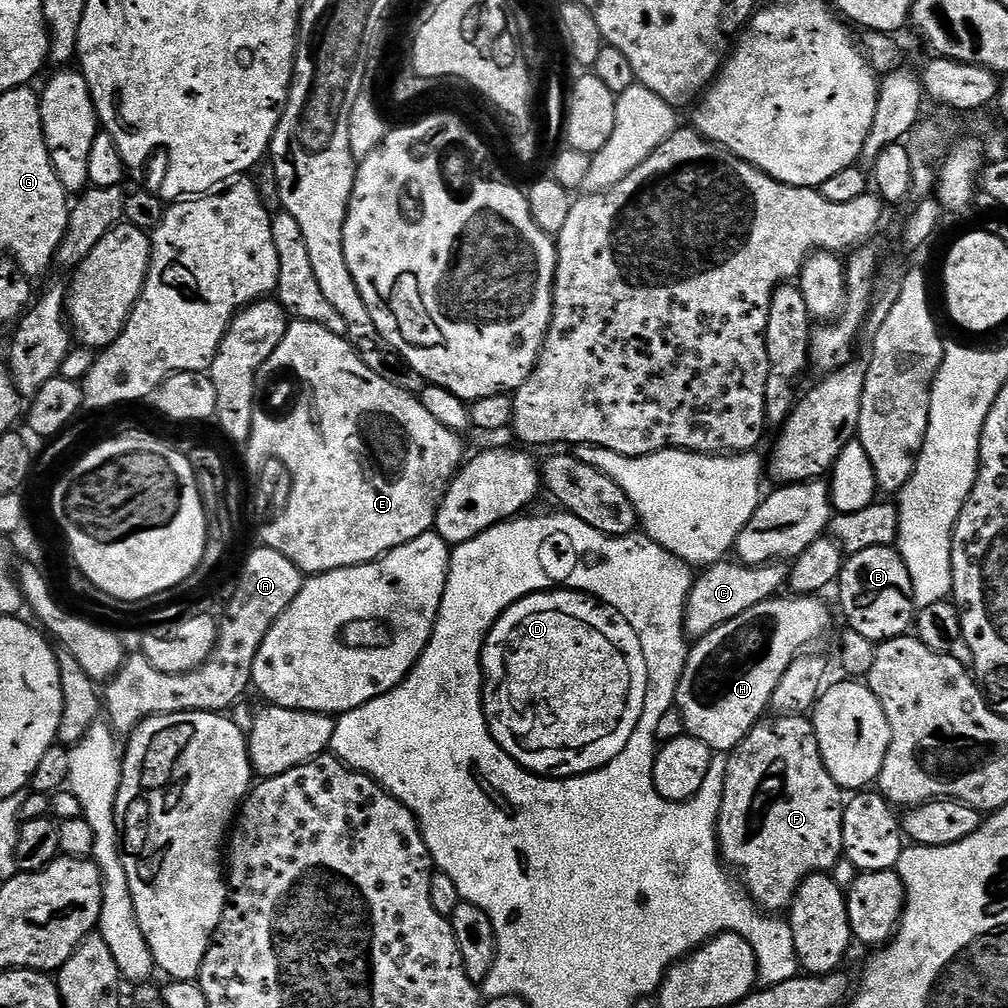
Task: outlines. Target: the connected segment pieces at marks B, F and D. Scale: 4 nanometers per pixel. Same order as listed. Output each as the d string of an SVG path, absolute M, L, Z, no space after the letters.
M870 546L870 550L858 550L858 554L848 556L840 572L839 588L840 608L844 611L845 618L848 619L847 627L851 631L862 634L862 638L873 642L893 640L905 635L913 627L918 609L912 600L910 570L895 547Z
M807 715L776 716L769 724L757 724L750 734L746 734L744 741L732 749L727 760L724 797L718 800L720 820L716 824L716 839L723 863L735 873L739 883L763 911L783 913L792 907L794 894L807 876L816 872L831 873L831 868L841 863L845 793L838 782L830 778L830 770L826 770L822 762L816 728Z
M549 590L536 592L532 596L522 598L516 604L511 604L500 615L500 620L488 634L482 653L482 671L484 673L484 716L488 719L488 728L492 737L506 750L506 754L514 757L521 768L528 769L538 776L549 778L567 778L584 776L595 768L601 768L610 763L630 742L630 734L638 726L638 718L642 718L642 706L646 702L646 686L648 685L648 667L642 654L642 642L638 642L638 634L618 610L585 593L575 590Z

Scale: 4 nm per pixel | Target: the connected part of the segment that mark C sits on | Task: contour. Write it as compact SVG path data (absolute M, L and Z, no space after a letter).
M773 562L755 566L728 563L711 565L693 579L688 604L684 607L684 630L689 637L699 638L710 634L710 630L738 618L738 614L773 599L787 585L790 571L787 563Z

